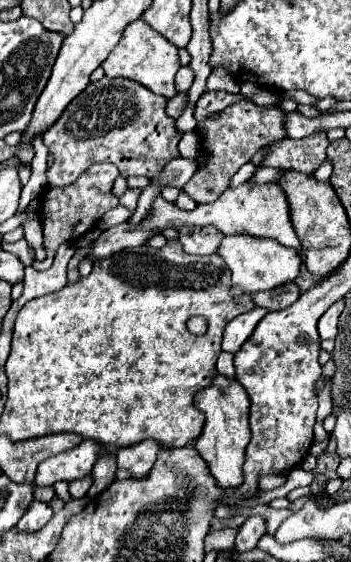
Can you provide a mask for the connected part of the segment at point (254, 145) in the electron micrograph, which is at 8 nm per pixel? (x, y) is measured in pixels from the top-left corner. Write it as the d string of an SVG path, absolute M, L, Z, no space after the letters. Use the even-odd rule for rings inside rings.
M246 99L220 111L216 119L206 117L202 121L202 133L200 133L200 143L202 143L202 151L206 153L206 163L196 169L192 179L184 185L184 191L196 203L212 203L230 185L232 175L244 163L248 163L260 147L286 137L284 121L286 115L278 107L258 107Z

